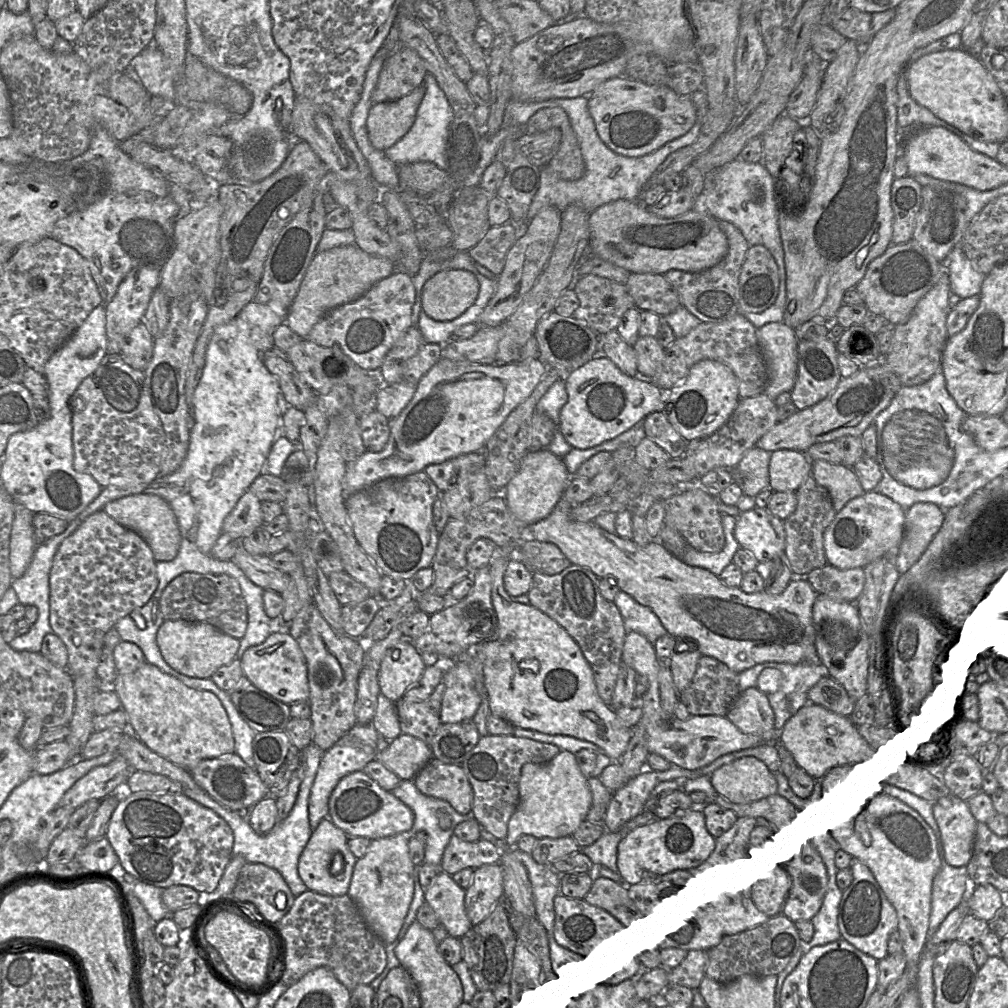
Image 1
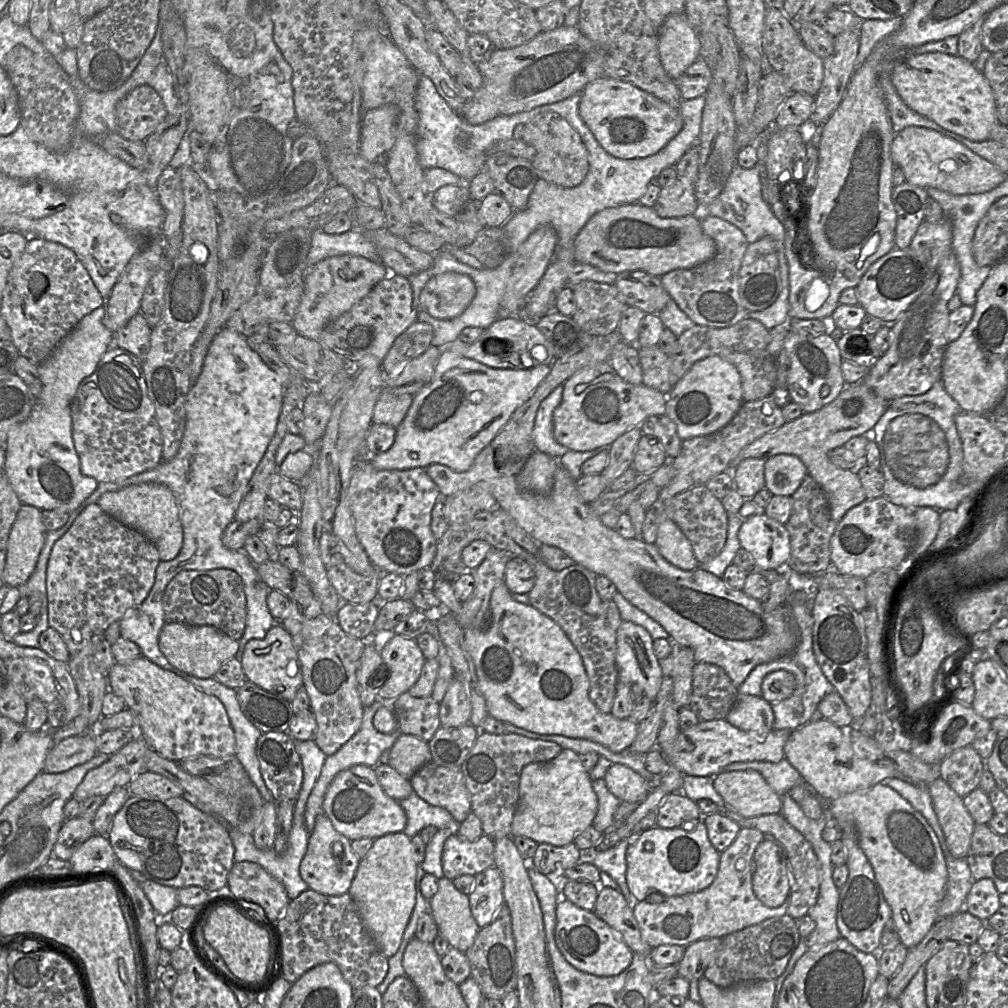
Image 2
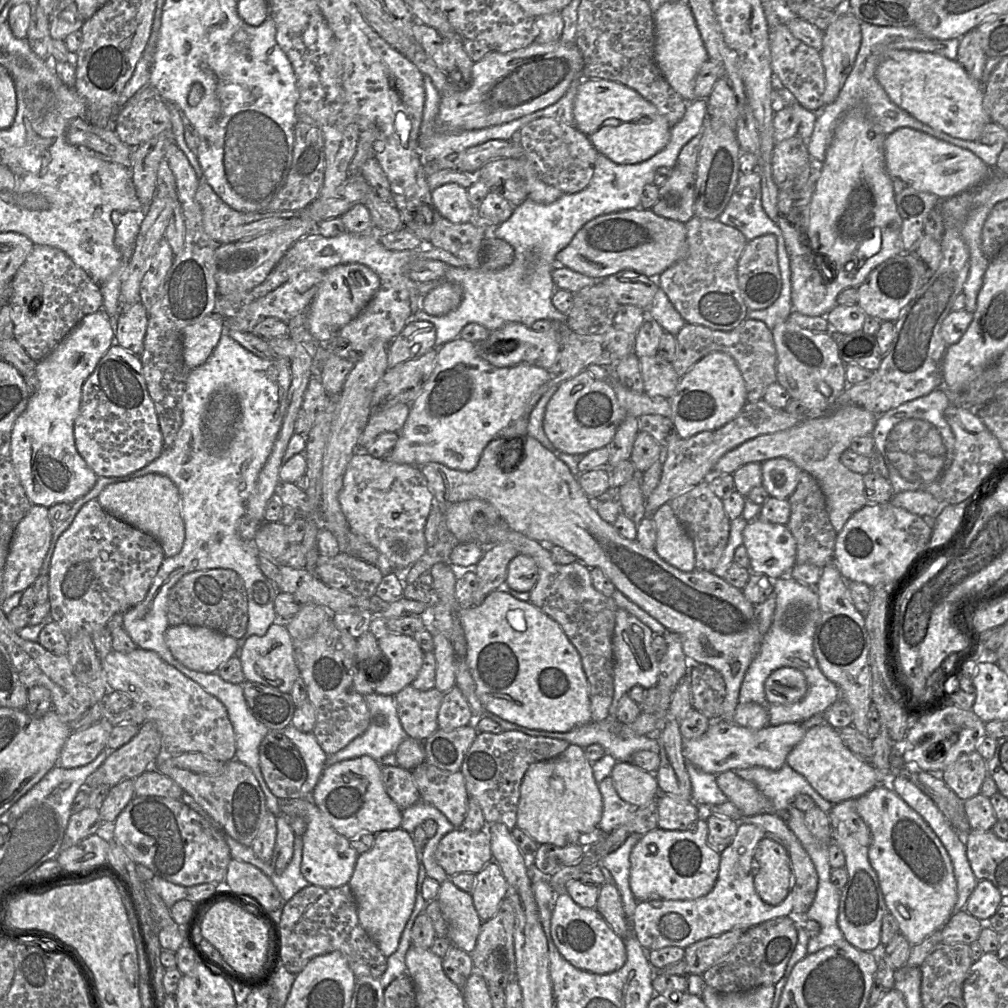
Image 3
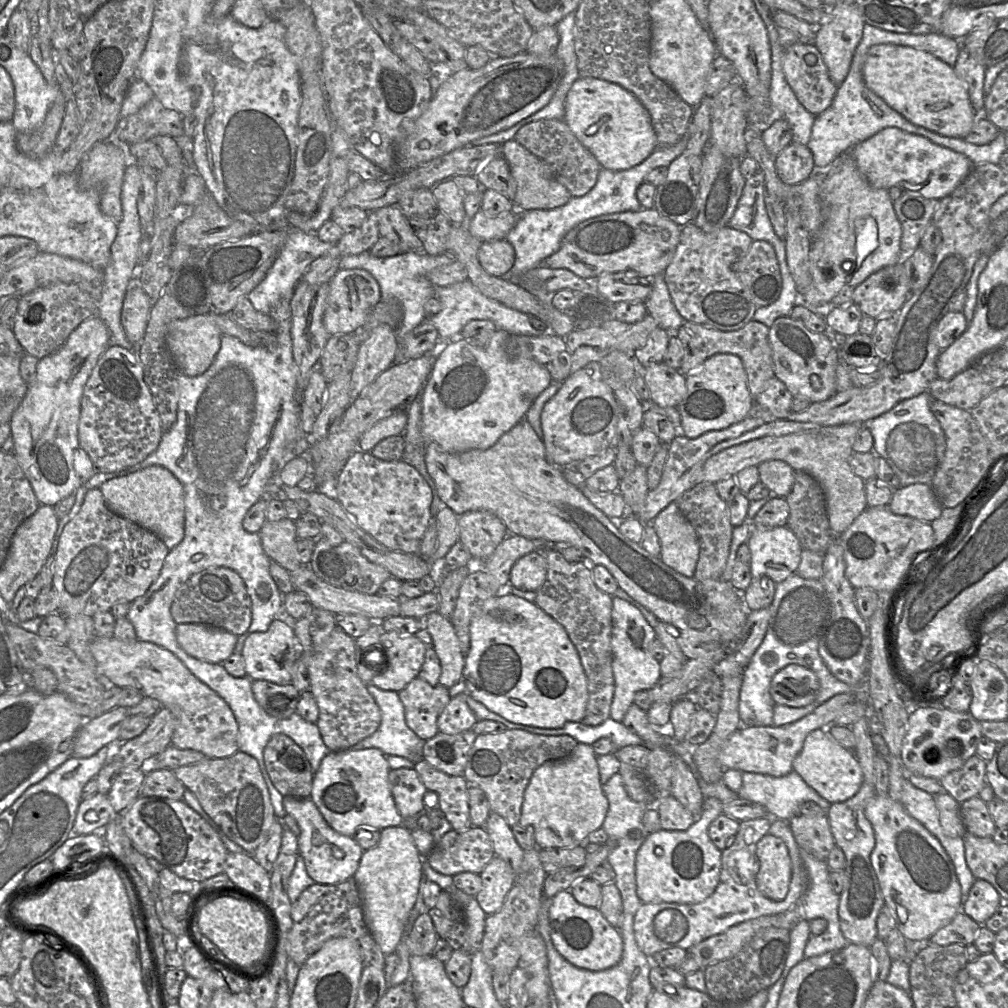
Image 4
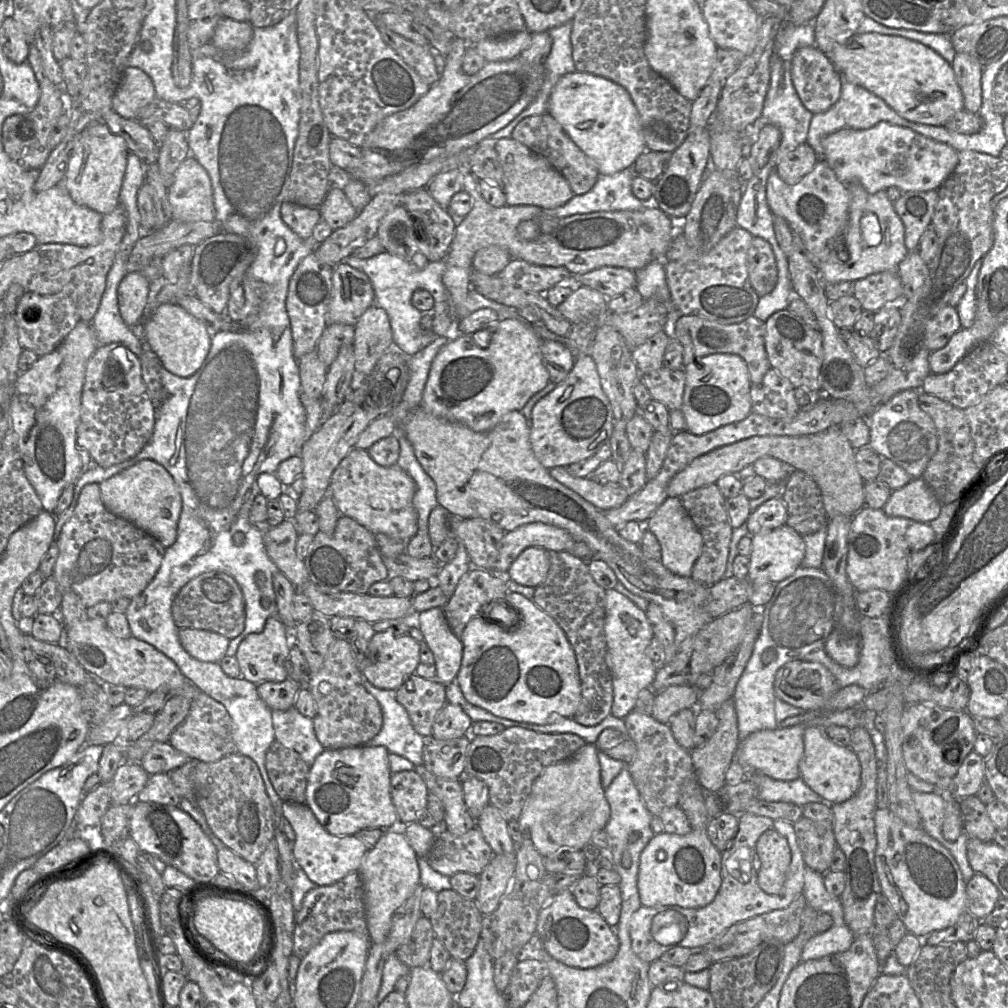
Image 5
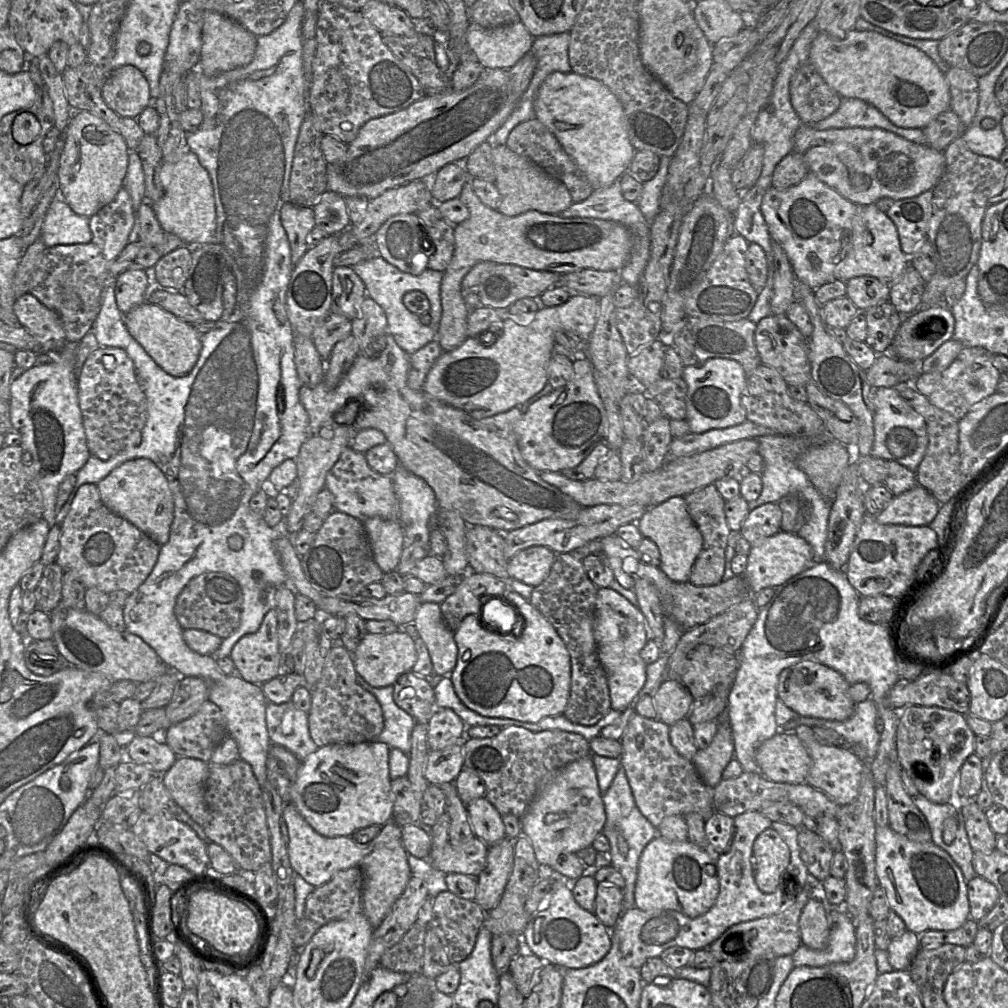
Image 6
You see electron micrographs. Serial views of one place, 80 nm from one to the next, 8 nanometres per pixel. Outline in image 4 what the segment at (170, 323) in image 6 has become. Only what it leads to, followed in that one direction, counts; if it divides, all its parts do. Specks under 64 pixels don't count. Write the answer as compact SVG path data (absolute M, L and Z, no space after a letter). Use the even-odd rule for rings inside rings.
M209 315L173 321L166 344L178 371L194 377L212 364L221 344L221 332Z

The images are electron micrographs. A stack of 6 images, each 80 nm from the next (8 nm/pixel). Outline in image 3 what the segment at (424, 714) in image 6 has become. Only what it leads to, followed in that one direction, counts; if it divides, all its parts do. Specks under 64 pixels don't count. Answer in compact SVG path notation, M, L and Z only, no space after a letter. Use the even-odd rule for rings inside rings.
M409 685L395 695L401 725L407 735L425 742L439 729L438 712L444 693L435 687L420 691Z

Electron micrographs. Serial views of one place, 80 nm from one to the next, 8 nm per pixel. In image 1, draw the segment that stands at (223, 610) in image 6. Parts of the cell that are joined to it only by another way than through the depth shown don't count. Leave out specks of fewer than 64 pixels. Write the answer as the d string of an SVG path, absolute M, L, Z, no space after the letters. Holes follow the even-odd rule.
M196 572L180 574L162 592L160 608L165 620L208 623L238 639L241 639L246 633L247 605L239 582L227 574Z

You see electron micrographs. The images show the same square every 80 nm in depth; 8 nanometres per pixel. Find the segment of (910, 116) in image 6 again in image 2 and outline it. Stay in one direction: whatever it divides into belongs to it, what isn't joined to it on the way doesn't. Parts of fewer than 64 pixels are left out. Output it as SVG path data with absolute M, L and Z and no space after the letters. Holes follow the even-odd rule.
M931 52L912 55L895 64L892 83L902 100L917 113L933 120L942 128L972 141L985 141L991 128L999 123L993 91L983 72L959 55Z

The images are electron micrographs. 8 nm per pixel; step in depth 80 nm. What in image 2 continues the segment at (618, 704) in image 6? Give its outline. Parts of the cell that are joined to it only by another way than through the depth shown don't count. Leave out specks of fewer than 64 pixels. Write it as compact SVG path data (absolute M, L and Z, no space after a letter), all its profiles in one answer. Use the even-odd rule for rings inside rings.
M622 620L617 631L616 665L620 683L639 684L655 701L663 675L653 641L644 627Z

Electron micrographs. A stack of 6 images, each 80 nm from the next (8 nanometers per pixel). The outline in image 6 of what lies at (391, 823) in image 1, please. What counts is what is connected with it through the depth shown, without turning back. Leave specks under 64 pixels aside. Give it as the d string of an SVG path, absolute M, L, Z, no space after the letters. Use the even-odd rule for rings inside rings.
M383 742L320 747L302 761L290 792L290 803L317 833L328 838L350 837L359 829L393 821L389 776L391 749Z

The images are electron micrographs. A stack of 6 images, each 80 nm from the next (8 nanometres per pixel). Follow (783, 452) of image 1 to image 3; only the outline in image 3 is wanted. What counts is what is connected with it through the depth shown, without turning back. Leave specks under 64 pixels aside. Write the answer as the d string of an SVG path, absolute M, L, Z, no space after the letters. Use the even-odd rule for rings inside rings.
M779 457L761 463L762 486L774 498L788 499L795 491L802 470L791 460Z

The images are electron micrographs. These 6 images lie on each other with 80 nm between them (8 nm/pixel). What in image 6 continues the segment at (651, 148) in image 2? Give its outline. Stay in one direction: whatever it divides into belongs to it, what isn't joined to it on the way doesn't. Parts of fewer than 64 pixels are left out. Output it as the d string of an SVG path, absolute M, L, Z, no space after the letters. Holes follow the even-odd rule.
M552 72L539 87L533 106L535 118L557 138L593 189L608 187L628 172L636 149L629 139L622 104L605 84L574 72Z

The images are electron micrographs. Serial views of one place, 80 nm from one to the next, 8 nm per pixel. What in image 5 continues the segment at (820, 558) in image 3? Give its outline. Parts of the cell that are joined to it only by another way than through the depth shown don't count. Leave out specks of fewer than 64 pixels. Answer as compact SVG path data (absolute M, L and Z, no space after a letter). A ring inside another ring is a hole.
M792 470L784 482L781 497L787 508L786 525L801 536L813 534L827 527L821 490L816 482L800 470Z

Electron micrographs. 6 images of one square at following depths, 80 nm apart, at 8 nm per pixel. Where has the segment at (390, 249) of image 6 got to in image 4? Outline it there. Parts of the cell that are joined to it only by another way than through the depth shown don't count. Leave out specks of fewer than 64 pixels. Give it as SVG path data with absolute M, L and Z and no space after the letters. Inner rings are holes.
M396 204L387 205L376 210L378 216L378 232L380 236L394 242L401 253L422 251L422 244L415 236L409 222Z

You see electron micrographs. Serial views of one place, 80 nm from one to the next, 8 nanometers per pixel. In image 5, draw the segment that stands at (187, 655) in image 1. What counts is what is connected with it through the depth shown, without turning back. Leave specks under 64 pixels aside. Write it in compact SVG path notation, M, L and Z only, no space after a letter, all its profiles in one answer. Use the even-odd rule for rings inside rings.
M193 628L179 630L179 639L186 652L204 662L219 663L225 656L230 639L216 632Z

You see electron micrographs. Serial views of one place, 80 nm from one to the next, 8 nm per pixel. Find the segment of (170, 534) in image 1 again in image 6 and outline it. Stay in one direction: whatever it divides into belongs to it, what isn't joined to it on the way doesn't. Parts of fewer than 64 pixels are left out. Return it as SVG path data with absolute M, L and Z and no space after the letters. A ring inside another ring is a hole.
M148 458L128 460L96 484L101 501L159 545L168 542L174 518L174 499L164 473Z

